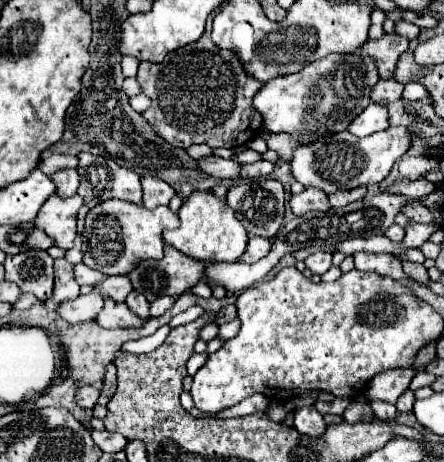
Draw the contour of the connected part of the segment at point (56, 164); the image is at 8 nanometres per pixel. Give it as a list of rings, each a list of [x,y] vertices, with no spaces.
[[[50,154],[48,158],[42,158],[38,168],[44,172],[44,174],[56,174],[58,170],[64,170],[64,168],[76,168],[78,166],[78,156],[62,156],[62,154]]]

